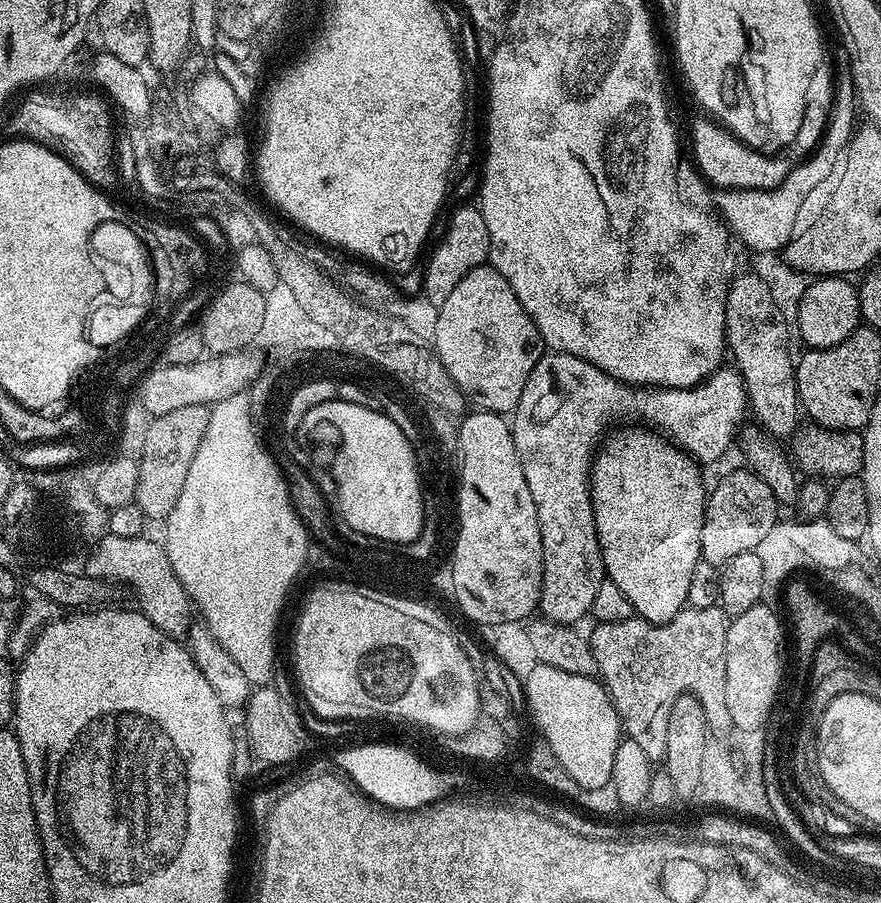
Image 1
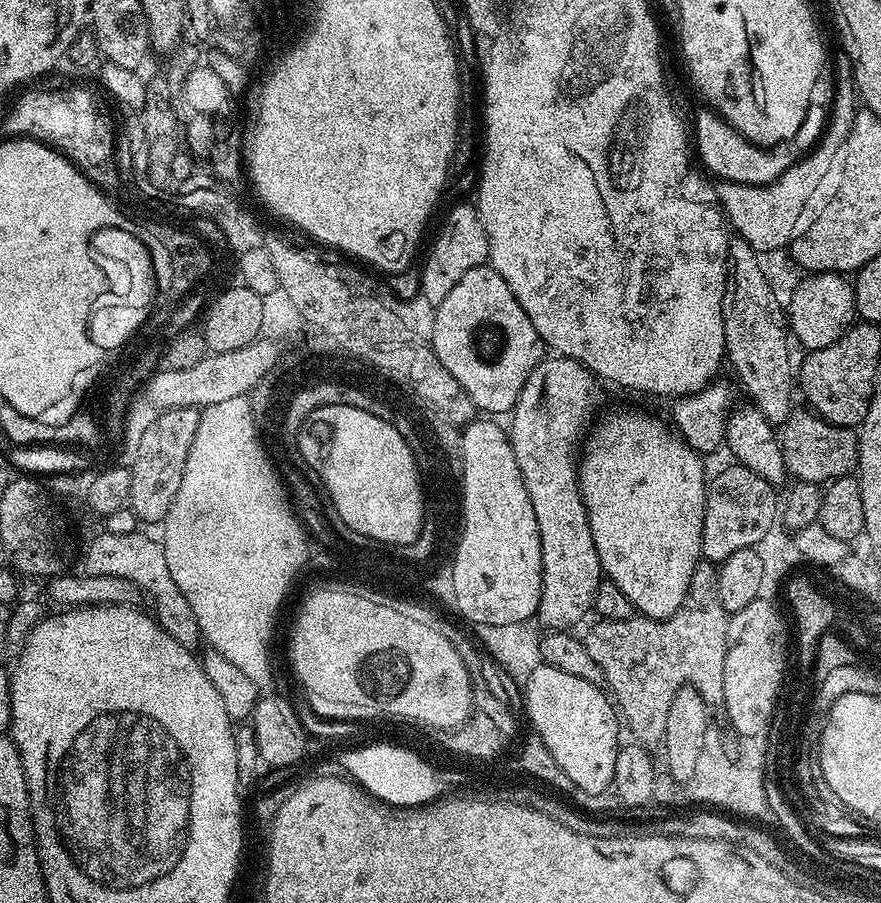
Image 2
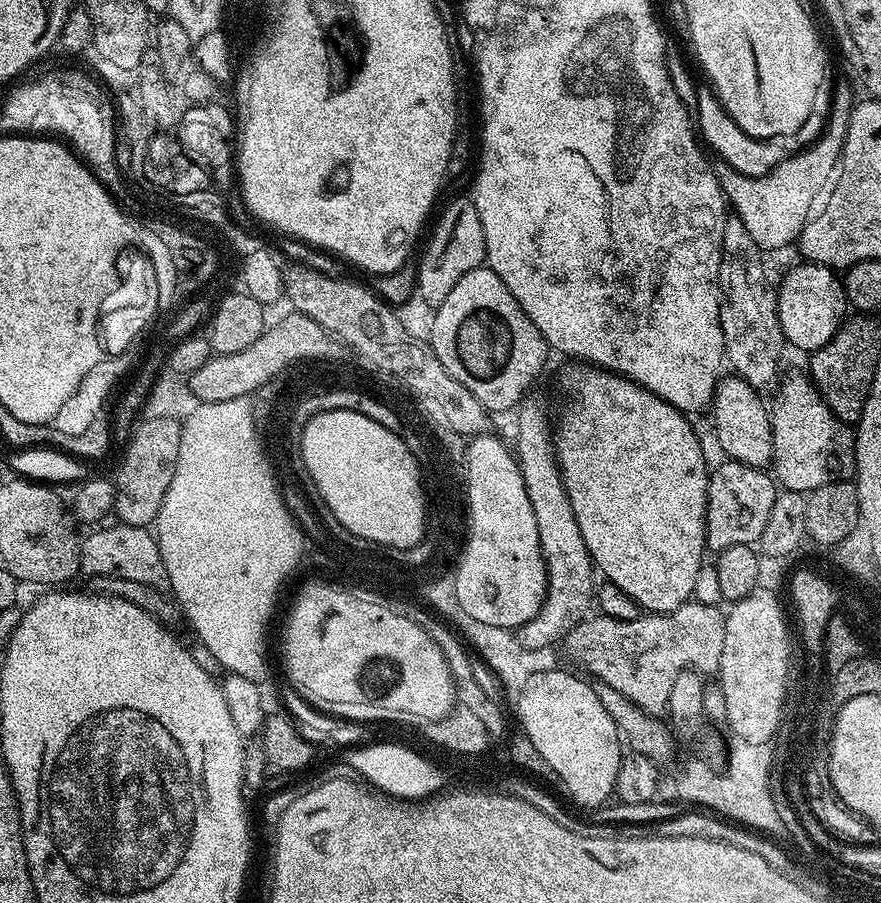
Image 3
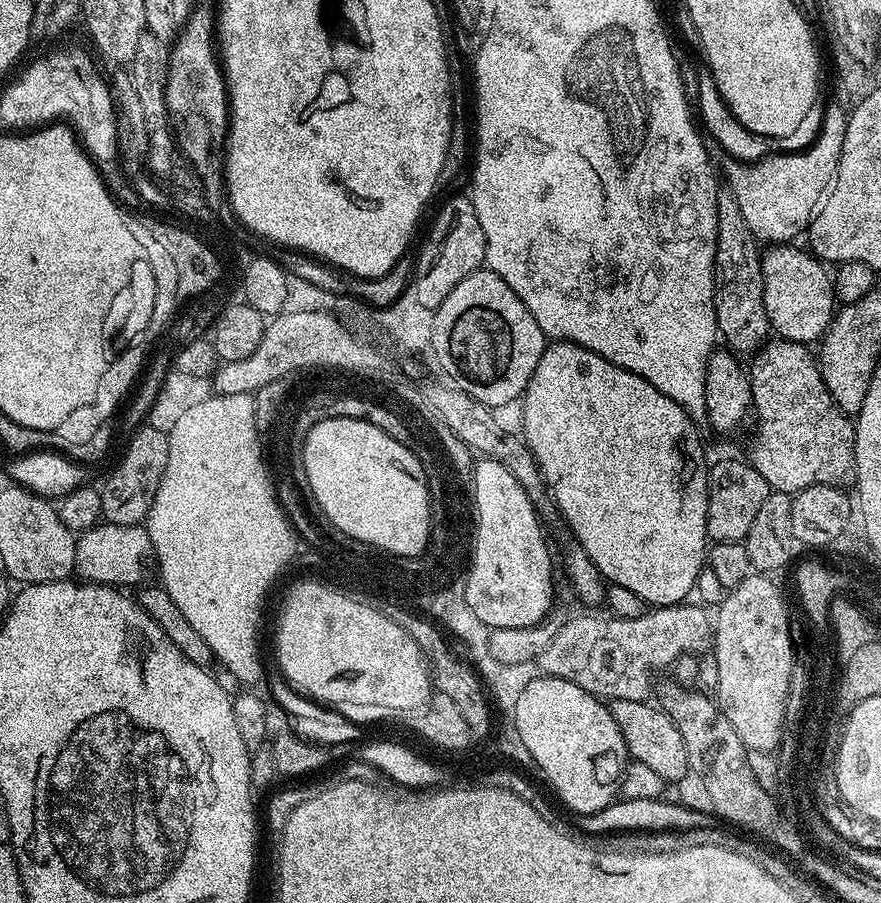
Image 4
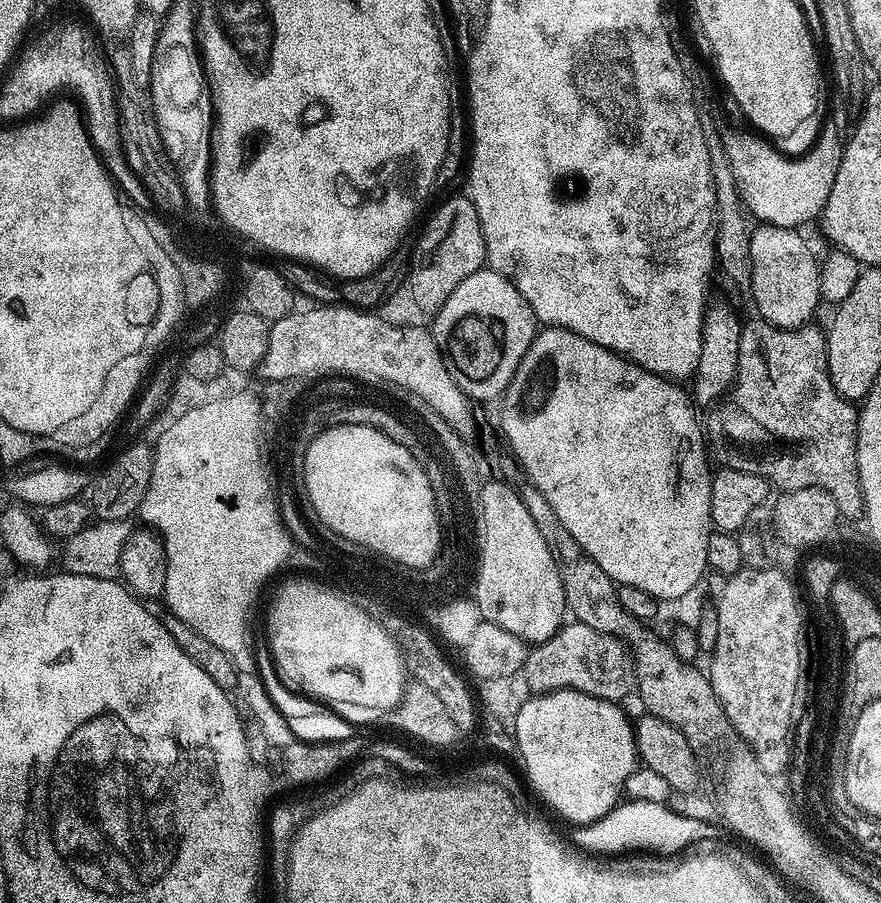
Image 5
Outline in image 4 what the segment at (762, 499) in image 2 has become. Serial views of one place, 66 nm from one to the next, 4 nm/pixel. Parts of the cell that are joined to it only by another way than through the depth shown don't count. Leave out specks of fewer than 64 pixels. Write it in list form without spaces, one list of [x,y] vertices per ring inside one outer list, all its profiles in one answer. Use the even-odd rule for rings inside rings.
[[[747,459],[720,460],[708,469],[708,505],[706,506],[706,530],[709,541],[738,540],[744,542],[758,510],[770,493],[766,478],[754,470]]]

